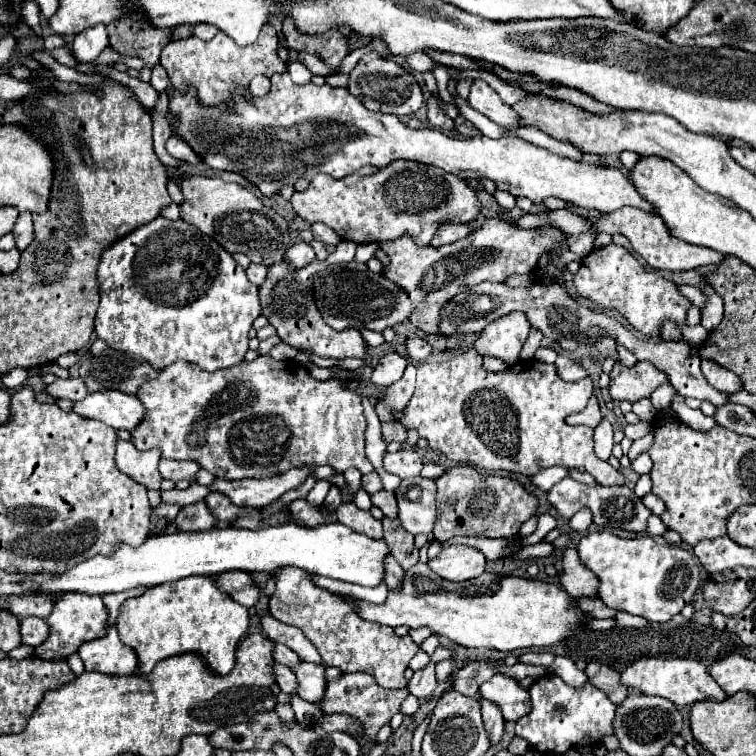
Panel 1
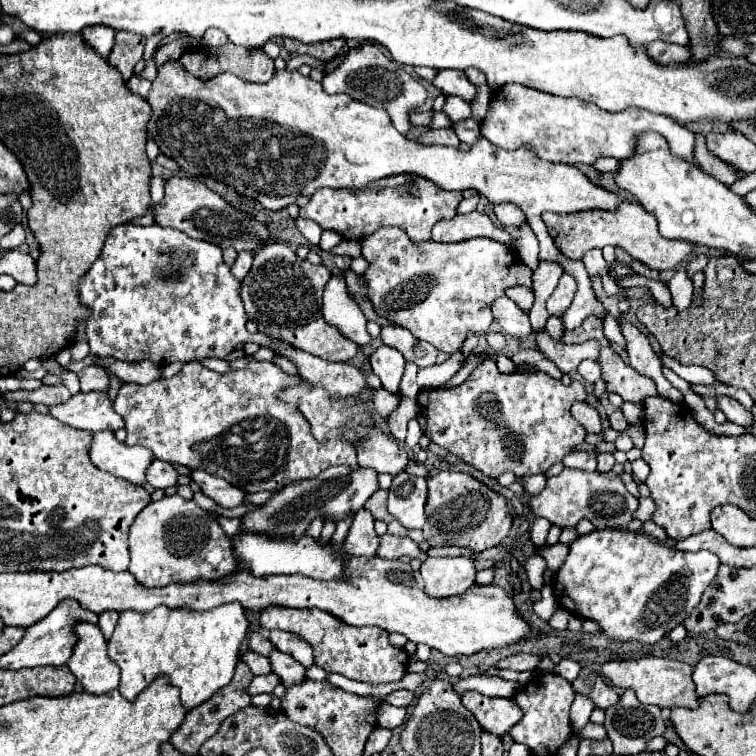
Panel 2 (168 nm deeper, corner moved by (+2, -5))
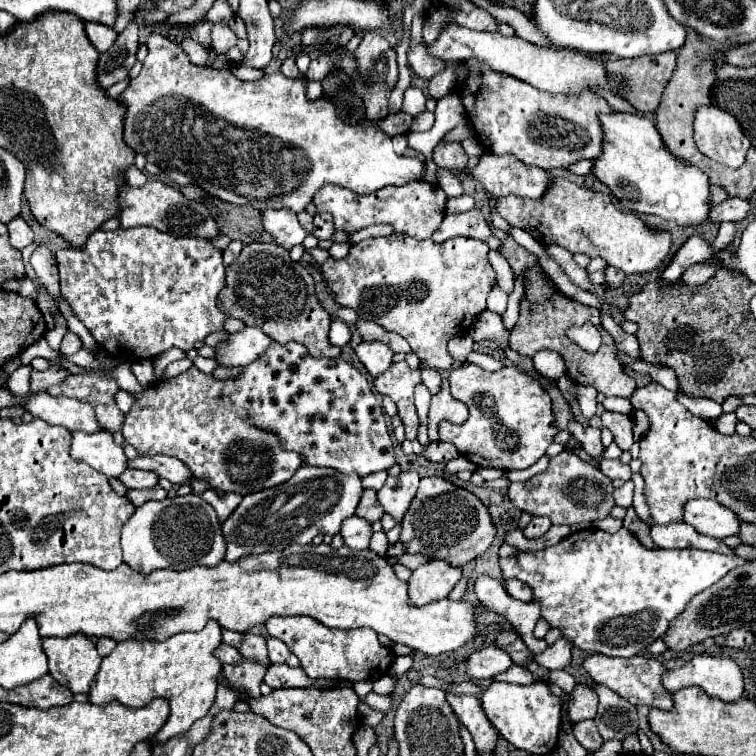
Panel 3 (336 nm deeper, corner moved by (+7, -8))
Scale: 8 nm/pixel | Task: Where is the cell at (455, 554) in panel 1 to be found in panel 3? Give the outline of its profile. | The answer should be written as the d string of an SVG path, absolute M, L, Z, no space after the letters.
M429 561L417 567L407 581L409 605L421 607L437 599L445 599L461 579L461 569L447 565L447 561Z

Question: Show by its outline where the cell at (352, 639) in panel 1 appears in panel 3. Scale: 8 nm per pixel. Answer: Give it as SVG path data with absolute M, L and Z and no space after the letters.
M273 617L267 621L267 631L271 637L281 639L293 655L299 657L301 667L311 679L333 679L333 681L373 681L389 671L393 661L391 649L383 647L373 629L361 627L353 631L331 629L319 625L313 617Z

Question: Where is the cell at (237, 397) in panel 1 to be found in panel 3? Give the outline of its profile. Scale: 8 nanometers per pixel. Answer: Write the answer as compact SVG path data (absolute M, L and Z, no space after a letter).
M191 367L177 377L157 381L143 393L133 395L133 409L129 415L125 415L125 425L121 429L125 443L131 443L139 455L163 453L177 457L191 469L193 477L205 479L215 491L233 491L247 495L291 479L291 475L303 465L299 453L287 453L285 449L279 449L279 441L275 441L271 433L263 433L263 429L251 429L251 425L243 421L243 413L239 413L239 409L231 409L231 405L219 401L219 393L223 389L227 389L227 381L217 381L211 375L201 373L197 367Z

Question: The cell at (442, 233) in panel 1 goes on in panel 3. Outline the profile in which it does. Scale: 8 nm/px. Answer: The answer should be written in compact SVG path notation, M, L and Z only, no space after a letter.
M475 207L457 215L445 215L439 229L433 233L433 241L443 243L451 237L471 237L471 239L487 239L491 237L491 229L487 225L487 221L483 219L483 213Z

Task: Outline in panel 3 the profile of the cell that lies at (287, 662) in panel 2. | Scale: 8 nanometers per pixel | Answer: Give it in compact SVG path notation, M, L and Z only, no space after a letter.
M245 633L243 641L239 645L239 653L247 659L257 659L263 661L263 665L269 665L267 661L267 645L265 639L261 635L253 635L253 633Z

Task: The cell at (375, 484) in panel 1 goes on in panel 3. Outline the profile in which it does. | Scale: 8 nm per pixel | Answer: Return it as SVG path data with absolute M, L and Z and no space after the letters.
M307 465L299 467L291 481L285 481L275 489L263 489L263 493L243 497L237 509L227 517L227 521L221 525L227 541L225 561L285 549L295 543L311 543L319 533L337 535L343 519L355 513L361 493L361 477L355 473L343 475L335 473L335 469L311 469Z

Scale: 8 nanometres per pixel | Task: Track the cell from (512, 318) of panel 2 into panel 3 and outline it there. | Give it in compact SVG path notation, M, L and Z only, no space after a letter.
M495 285L495 287L491 289L489 299L487 299L487 307L489 307L491 311L495 311L495 313L501 313L501 315L505 313L505 309L507 309L507 293L501 291L499 285Z

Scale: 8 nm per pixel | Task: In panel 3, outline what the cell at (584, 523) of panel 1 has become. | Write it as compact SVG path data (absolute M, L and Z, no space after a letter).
M404 553L398 559L398 563L404 565L414 571L419 565L423 565L431 561L428 557L419 554Z

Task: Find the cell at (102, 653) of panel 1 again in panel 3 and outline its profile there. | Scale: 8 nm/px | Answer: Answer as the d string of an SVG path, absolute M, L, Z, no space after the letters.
M81 633L71 637L47 637L41 645L47 655L49 675L67 685L73 693L89 693L89 685L99 671L101 657L95 643Z

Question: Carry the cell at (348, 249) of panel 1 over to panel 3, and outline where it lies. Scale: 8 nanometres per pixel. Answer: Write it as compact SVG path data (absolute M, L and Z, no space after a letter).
M255 241L243 247L241 255L225 269L225 287L219 293L219 309L245 325L261 327L273 341L299 341L301 345L307 345L313 355L321 357L337 357L341 353L341 349L327 339L331 317L319 305L313 277L275 243Z

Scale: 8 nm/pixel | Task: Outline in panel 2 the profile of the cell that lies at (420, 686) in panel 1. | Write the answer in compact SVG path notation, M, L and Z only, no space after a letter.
M396 690L396 692L392 692L392 694L386 696L386 702L392 704L392 706L410 706L414 698L416 696L410 690Z

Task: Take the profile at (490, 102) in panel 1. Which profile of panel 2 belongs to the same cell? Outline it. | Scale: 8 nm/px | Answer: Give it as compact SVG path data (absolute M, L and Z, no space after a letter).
M438 70L438 76L432 84L438 86L444 94L460 96L466 102L472 102L476 98L476 86L460 70Z

